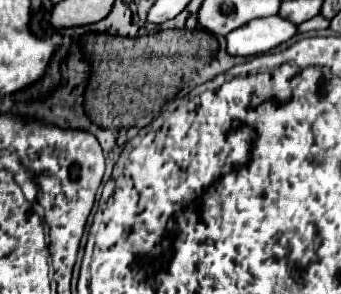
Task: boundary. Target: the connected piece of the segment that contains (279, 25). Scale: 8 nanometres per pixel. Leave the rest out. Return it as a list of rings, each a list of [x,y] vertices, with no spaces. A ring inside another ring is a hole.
[[[280,16],[256,18],[226,36],[226,52],[230,56],[256,56],[268,52],[296,34],[296,24]]]

